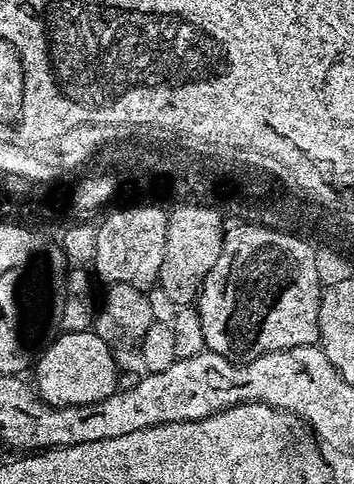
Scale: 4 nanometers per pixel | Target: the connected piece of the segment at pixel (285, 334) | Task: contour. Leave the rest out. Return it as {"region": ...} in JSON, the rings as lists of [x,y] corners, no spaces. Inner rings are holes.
{"region":[[[242,228],[234,230],[232,235],[221,243],[219,257],[215,265],[201,282],[195,306],[201,322],[204,350],[214,351],[232,363],[250,363],[263,353],[275,353],[279,349],[311,347],[320,340],[319,309],[317,300],[317,279],[313,262],[307,254],[310,251],[296,239],[270,231]]]}

